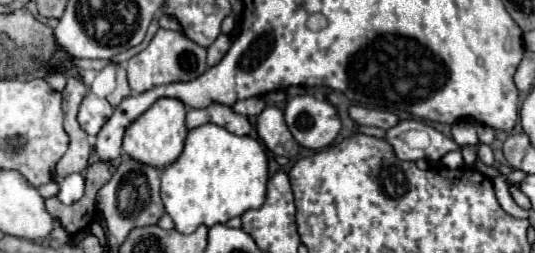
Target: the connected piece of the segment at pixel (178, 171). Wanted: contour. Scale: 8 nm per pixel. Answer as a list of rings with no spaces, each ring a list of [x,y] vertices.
[[[203,124],[189,130],[183,154],[163,170],[161,198],[175,228],[191,234],[201,224],[211,228],[213,224],[225,224],[247,210],[259,208],[265,202],[267,180],[267,156],[259,140],[235,136],[215,124]]]

